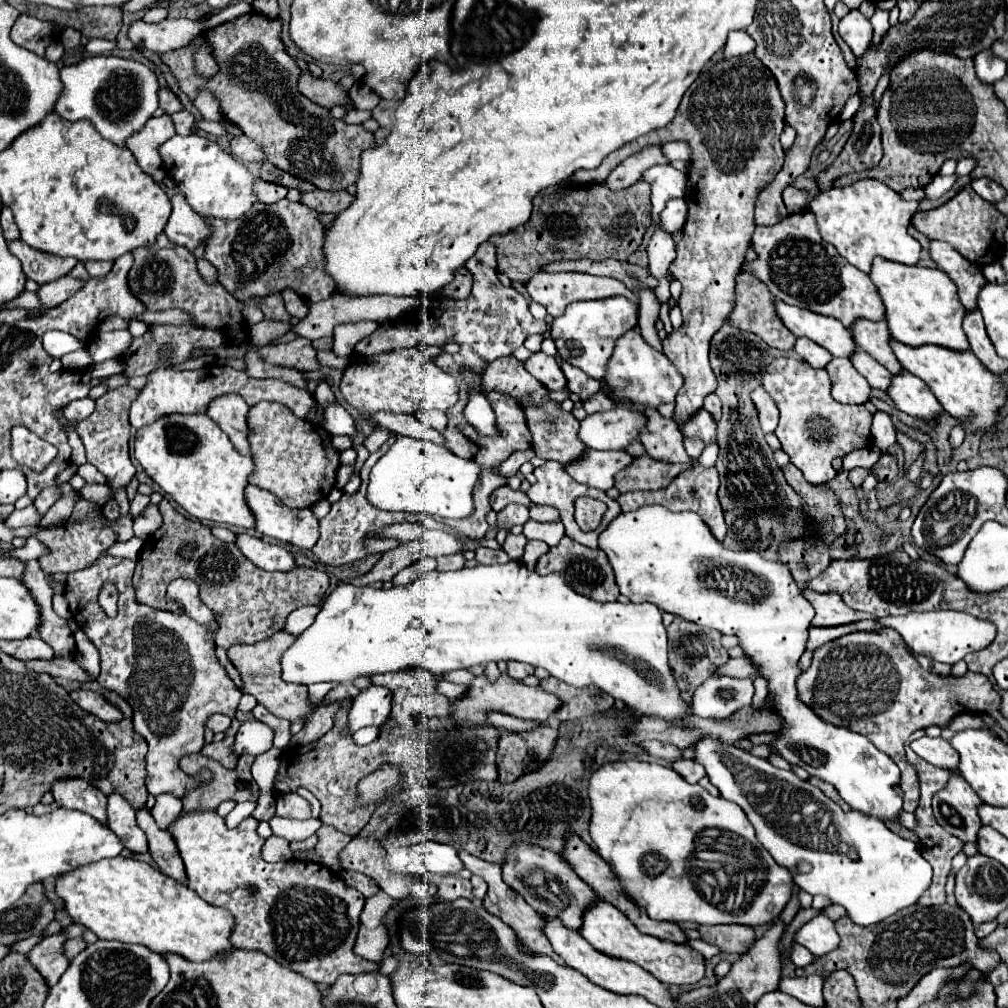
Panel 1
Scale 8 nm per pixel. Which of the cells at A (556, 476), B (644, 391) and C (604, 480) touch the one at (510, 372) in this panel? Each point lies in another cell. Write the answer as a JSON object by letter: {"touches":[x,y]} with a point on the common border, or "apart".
{"A":{"touches":[556,461]},"B":{"touches":[579,436]},"C":{"touches":[576,461]}}

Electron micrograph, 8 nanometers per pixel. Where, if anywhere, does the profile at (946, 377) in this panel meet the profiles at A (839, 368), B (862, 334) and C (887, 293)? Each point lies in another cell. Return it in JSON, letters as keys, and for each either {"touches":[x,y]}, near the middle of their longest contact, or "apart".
{"A":"apart","B":{"touches":[893,353]},"C":{"touches":[929,343]}}

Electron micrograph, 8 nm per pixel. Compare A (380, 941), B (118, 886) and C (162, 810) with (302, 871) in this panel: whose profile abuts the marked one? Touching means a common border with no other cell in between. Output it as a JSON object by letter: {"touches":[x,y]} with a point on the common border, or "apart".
{"A":{"touches":[359,955]},"B":{"touches":[218,907]},"C":{"touches":[173,819]}}

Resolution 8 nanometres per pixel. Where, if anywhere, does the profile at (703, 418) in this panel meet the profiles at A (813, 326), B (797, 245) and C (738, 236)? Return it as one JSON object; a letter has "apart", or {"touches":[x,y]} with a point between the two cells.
{"A":"apart","B":"apart","C":{"touches":[692,418]}}

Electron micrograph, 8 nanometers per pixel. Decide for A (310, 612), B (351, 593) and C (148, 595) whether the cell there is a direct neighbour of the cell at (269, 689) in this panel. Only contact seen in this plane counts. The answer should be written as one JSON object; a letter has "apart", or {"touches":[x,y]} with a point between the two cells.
{"A":{"touches":[290,633]},"B":{"touches":[281,667]},"C":{"touches":[257,641]}}

